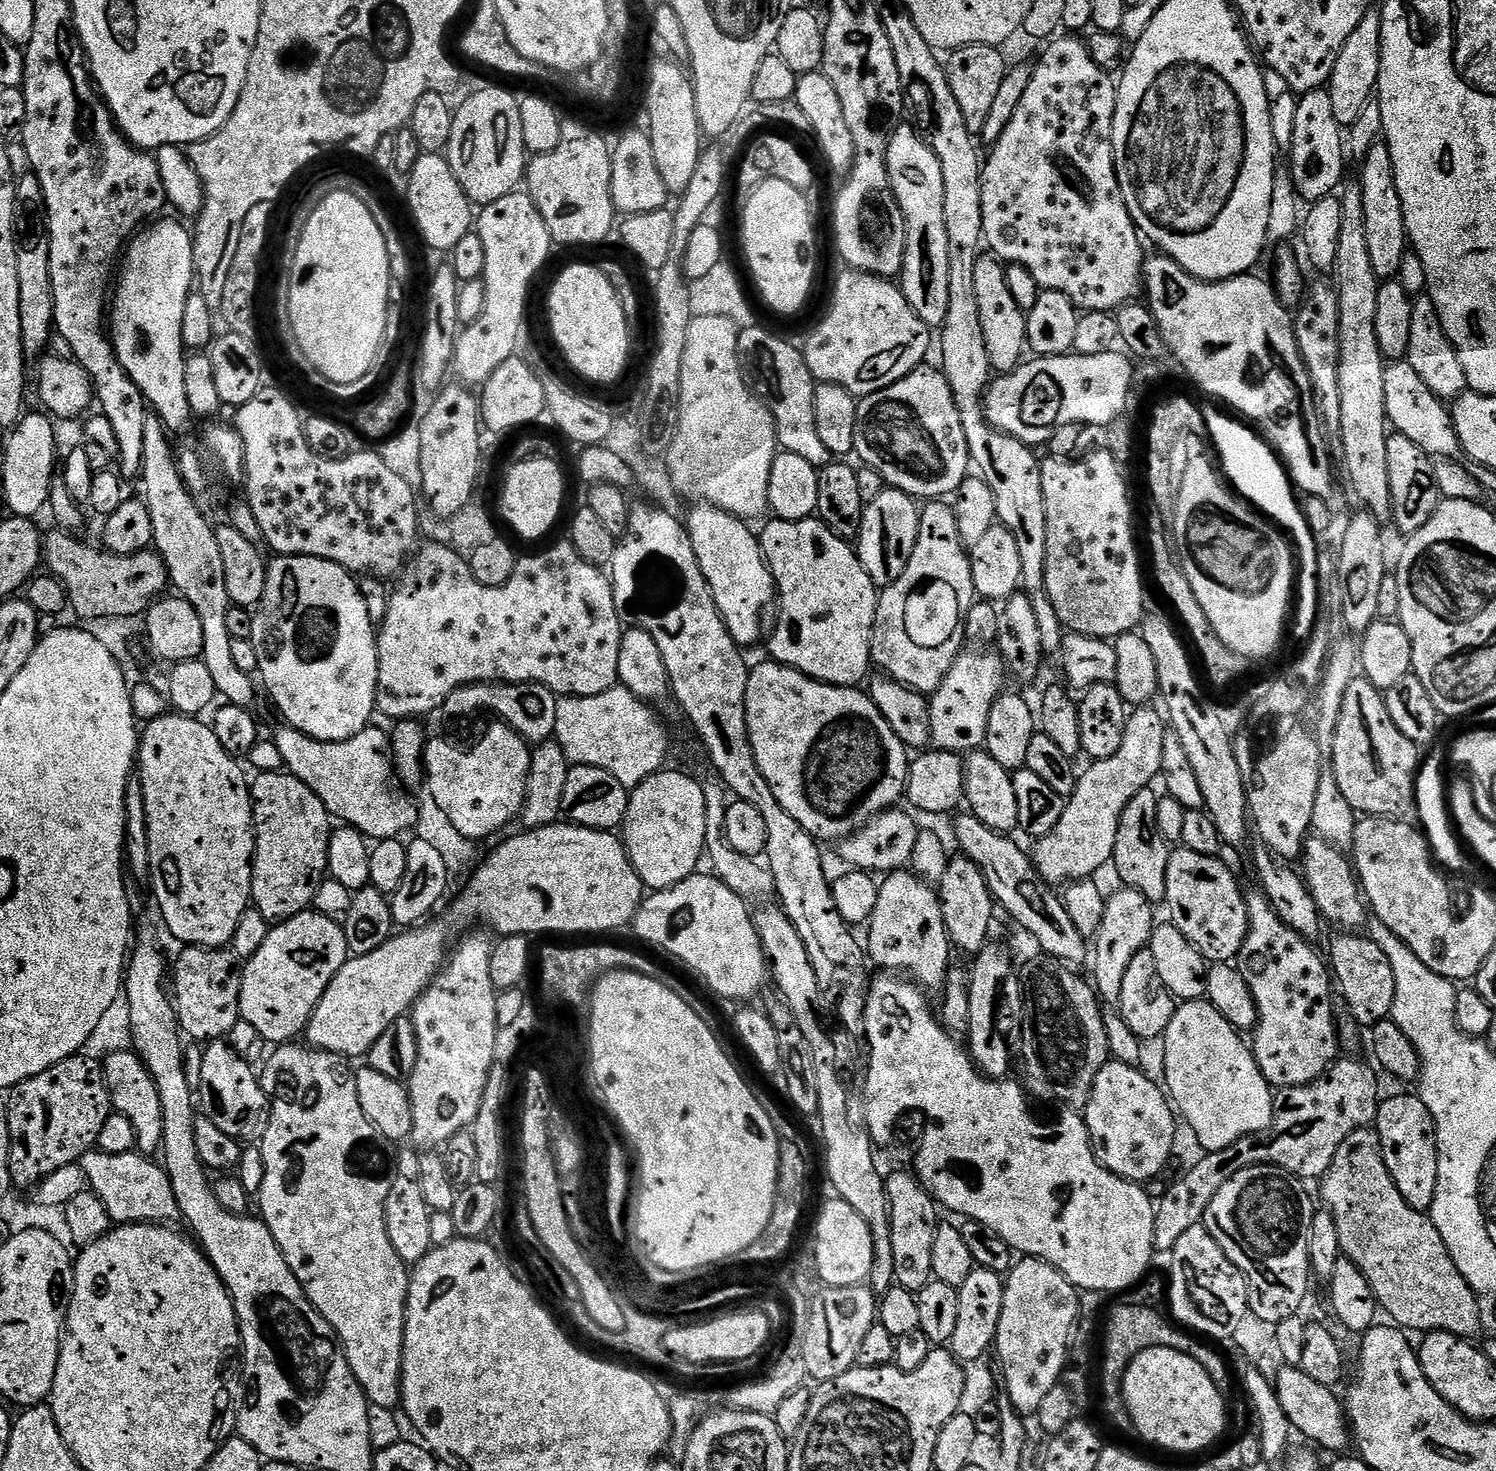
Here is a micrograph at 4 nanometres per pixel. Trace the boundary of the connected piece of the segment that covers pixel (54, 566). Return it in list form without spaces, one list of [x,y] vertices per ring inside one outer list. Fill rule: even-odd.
[[[53,530],[42,540],[42,560],[47,571],[55,576],[64,586],[64,591],[68,594],[68,603],[71,611],[76,611],[84,620],[100,620],[99,622],[118,620],[124,617],[136,618],[147,613],[150,605],[161,599],[165,595],[164,591],[169,591],[170,581],[168,571],[164,565],[164,560],[155,551],[147,550],[132,553],[129,556],[120,556],[107,550],[95,552],[92,548],[87,548],[71,531]]]

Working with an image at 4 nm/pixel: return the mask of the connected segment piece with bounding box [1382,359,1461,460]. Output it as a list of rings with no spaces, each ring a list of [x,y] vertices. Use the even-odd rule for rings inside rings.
[[[1407,359],[1397,360],[1385,367],[1382,378],[1382,395],[1386,397],[1386,414],[1391,431],[1395,435],[1410,438],[1410,442],[1414,442],[1414,446],[1418,446],[1418,450],[1422,450],[1429,458],[1456,460],[1461,455],[1458,434],[1454,430],[1449,405],[1438,399],[1434,390],[1430,390],[1430,386],[1426,386],[1426,382],[1422,382],[1422,378],[1418,378],[1414,366],[1410,366]]]

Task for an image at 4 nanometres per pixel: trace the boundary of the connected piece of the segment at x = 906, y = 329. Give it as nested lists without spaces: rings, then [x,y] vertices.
[[[844,270],[832,288],[832,305],[824,321],[802,344],[802,353],[813,380],[836,384],[850,395],[863,398],[921,367],[928,352],[928,335],[928,325],[914,314],[903,291],[891,279]]]

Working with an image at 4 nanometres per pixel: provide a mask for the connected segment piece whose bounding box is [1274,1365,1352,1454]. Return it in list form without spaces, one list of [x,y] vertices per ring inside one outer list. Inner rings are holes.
[[[1283,1365],[1280,1367],[1274,1387],[1280,1406],[1287,1417],[1291,1427],[1300,1432],[1304,1437],[1310,1438],[1320,1447],[1340,1454],[1351,1445],[1350,1425],[1347,1421],[1347,1413],[1343,1401],[1336,1396],[1336,1392],[1314,1378],[1307,1377],[1306,1373],[1295,1365]]]

